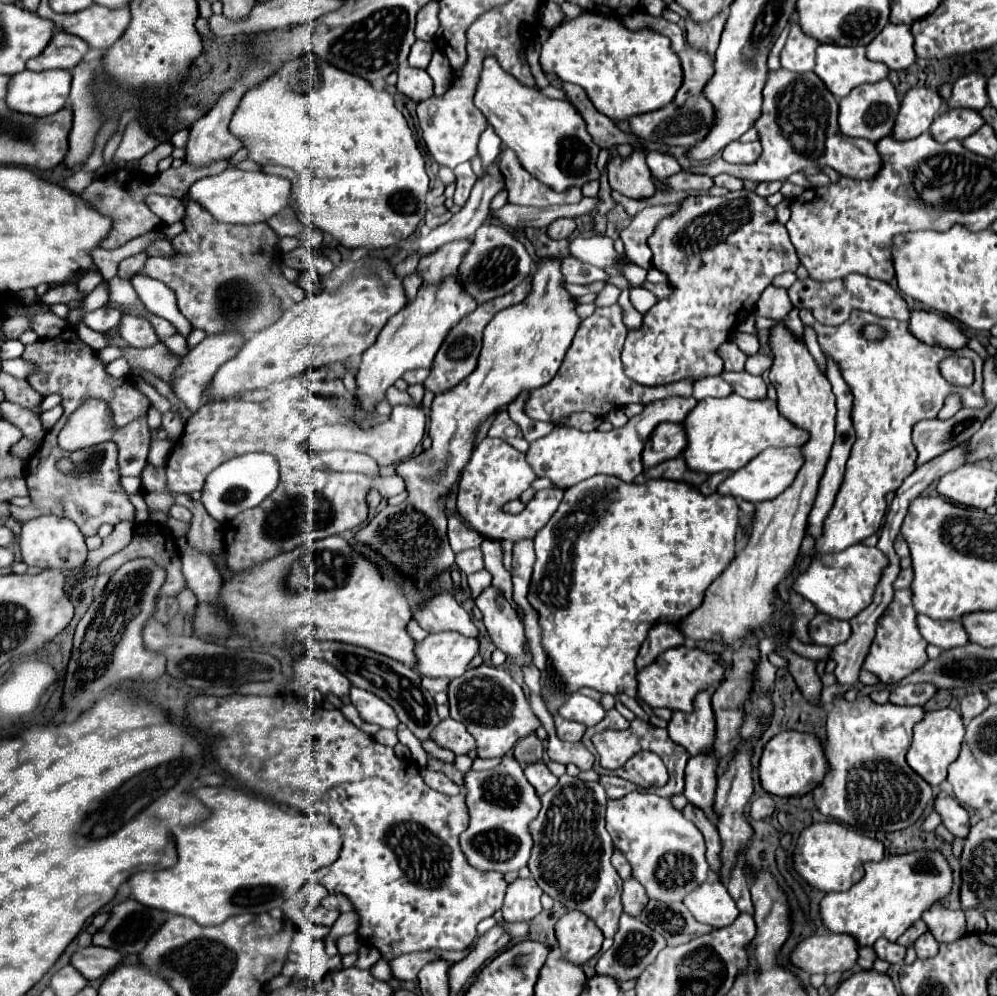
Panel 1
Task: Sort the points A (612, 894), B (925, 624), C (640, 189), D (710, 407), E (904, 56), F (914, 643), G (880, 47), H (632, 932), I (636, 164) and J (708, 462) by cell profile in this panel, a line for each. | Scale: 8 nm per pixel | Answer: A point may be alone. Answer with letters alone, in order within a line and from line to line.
A
B
C I
D J
E G
F
H

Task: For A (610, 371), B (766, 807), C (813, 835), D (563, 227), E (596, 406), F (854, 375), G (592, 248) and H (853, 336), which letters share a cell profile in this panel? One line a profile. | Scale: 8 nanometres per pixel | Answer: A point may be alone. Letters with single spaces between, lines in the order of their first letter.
A E
B
C
D
F H
G

